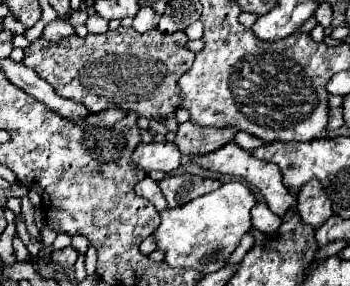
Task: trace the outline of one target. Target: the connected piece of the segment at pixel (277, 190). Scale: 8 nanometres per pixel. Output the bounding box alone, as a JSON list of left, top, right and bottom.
[190,143,296,217]

